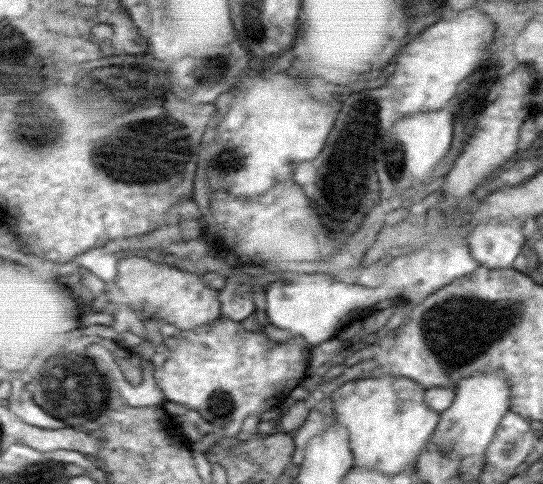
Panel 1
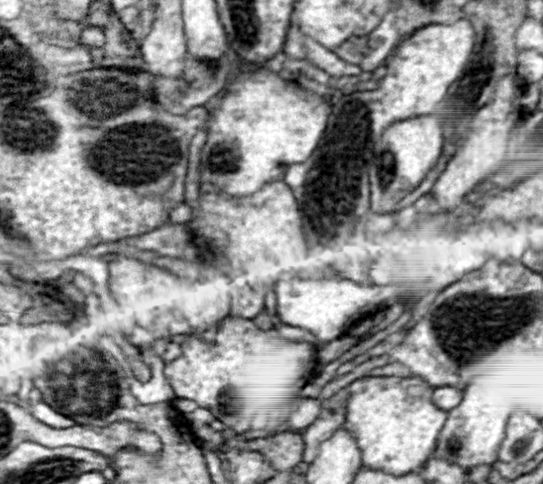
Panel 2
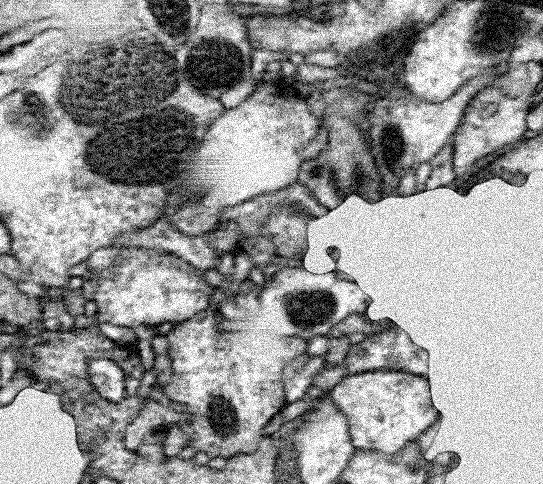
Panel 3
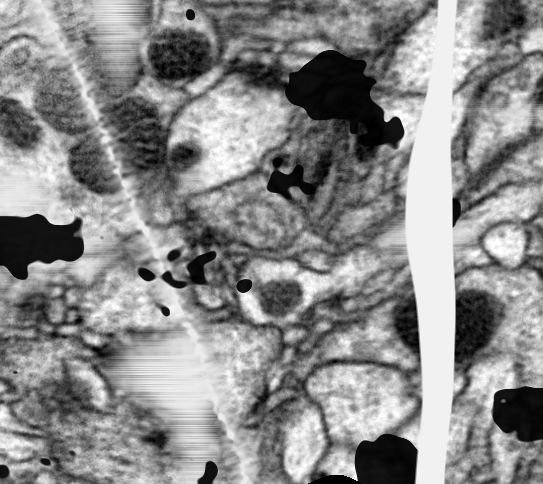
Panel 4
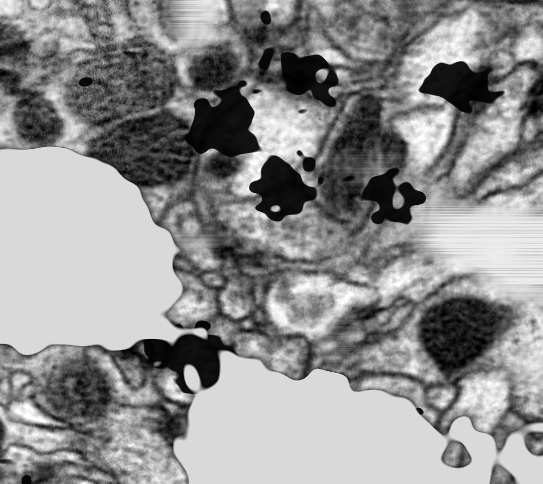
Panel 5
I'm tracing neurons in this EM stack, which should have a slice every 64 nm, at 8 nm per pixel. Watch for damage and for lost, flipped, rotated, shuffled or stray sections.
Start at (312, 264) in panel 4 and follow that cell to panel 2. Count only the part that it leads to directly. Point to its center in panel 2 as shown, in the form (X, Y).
(389, 272)

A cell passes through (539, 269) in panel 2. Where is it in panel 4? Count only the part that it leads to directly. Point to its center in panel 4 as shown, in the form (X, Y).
(537, 240)

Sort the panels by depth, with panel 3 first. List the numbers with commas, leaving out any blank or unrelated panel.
3, 4, 5, 1, 2

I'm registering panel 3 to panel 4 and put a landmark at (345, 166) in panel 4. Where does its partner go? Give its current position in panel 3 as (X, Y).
(377, 177)

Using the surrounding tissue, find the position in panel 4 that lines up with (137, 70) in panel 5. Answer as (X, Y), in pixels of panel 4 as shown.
(100, 59)

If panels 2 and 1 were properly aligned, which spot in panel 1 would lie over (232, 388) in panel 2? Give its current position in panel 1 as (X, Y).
(223, 390)

